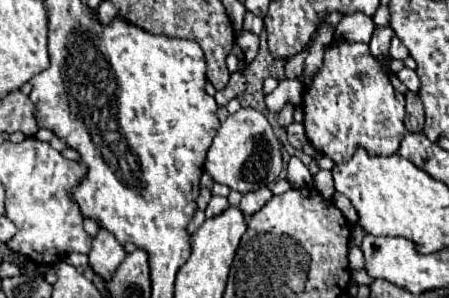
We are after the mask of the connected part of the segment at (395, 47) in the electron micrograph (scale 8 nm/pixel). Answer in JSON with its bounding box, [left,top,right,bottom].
[391,36,409,60]

